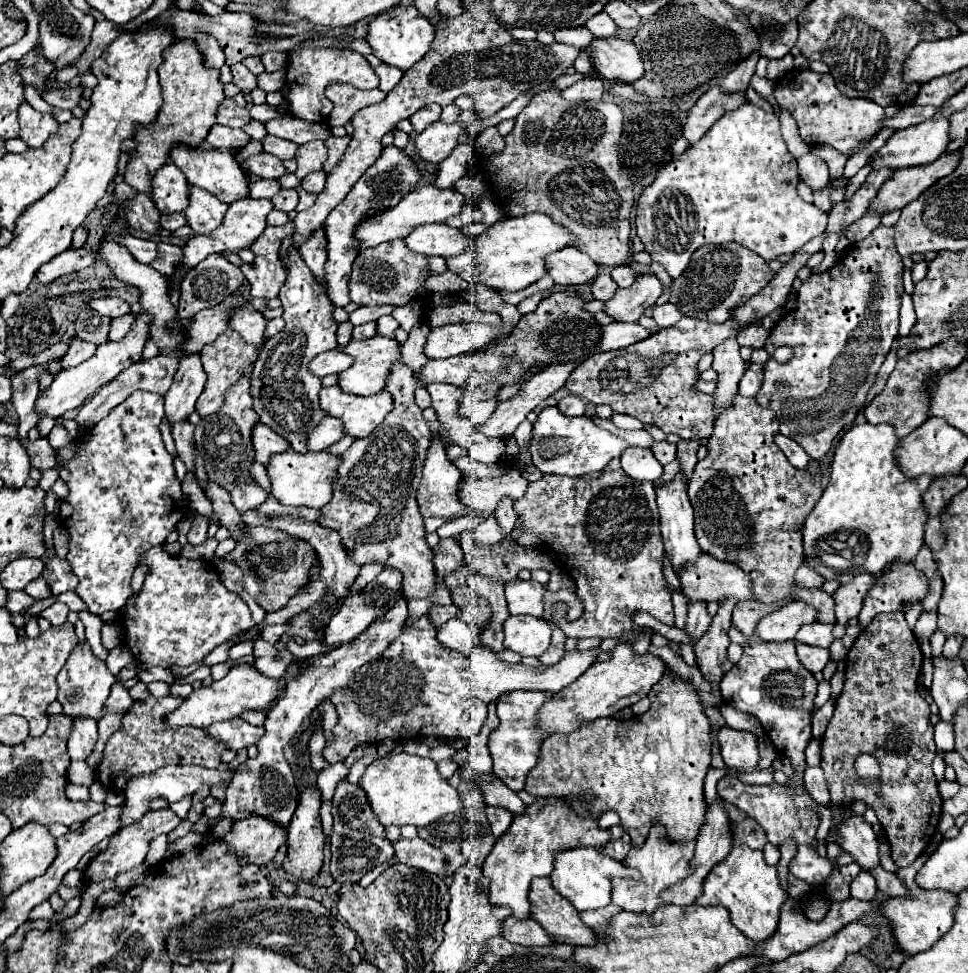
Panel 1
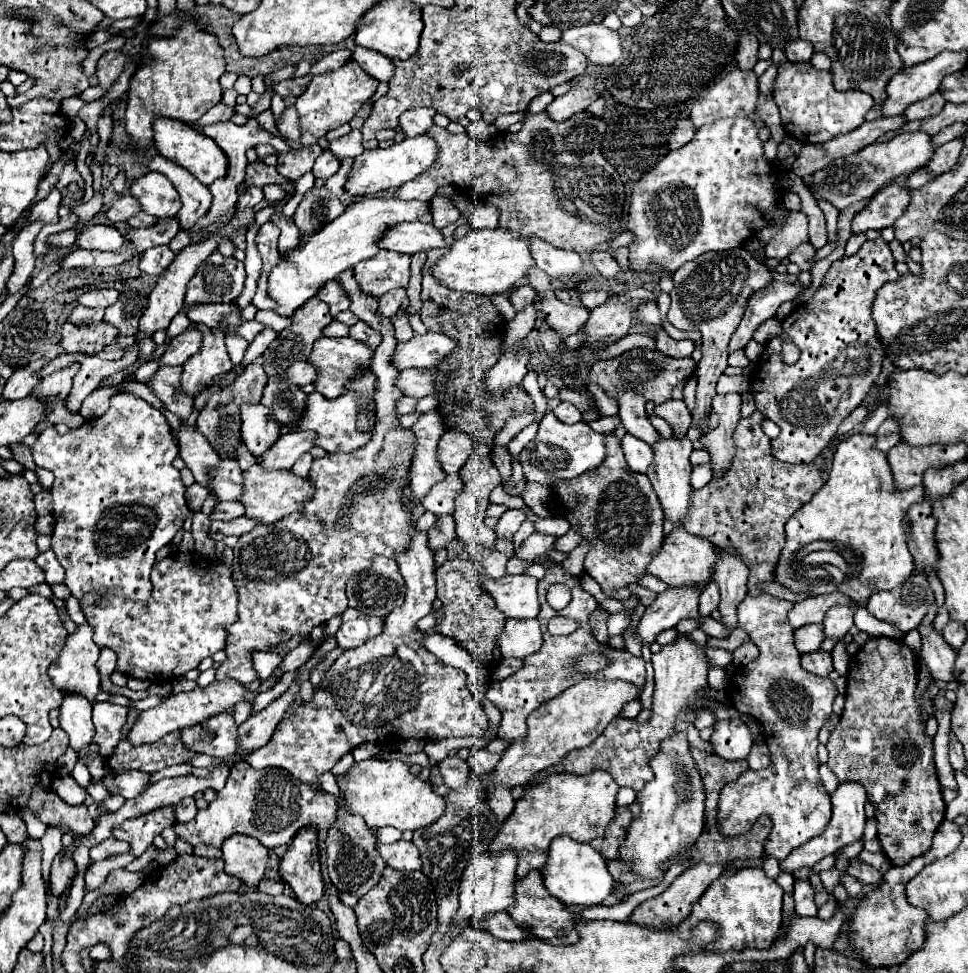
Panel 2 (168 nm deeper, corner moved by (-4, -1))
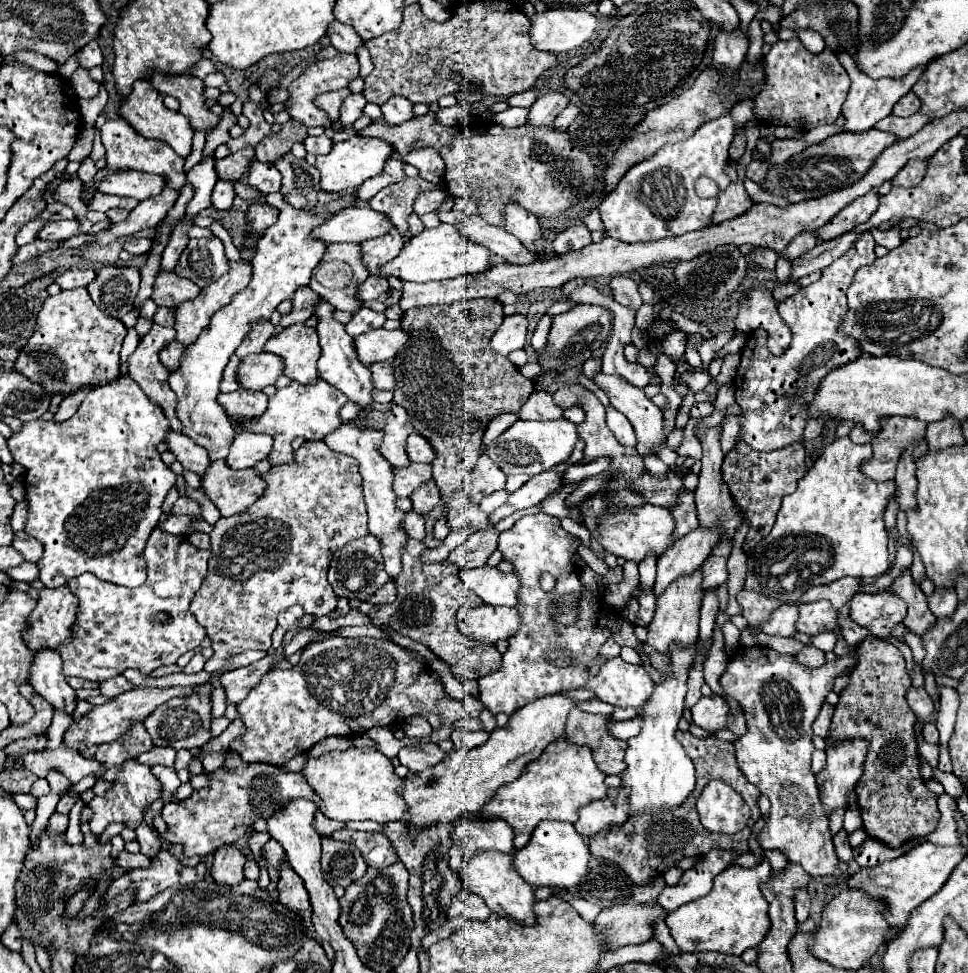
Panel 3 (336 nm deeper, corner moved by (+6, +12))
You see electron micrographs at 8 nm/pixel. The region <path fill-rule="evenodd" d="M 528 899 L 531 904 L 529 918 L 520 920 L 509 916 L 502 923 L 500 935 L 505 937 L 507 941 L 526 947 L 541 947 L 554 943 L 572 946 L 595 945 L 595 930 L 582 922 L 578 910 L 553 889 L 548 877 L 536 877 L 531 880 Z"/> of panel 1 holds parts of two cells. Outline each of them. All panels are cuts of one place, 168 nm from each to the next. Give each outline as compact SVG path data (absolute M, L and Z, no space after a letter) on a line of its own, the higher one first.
M536 877L531 880L528 899L531 904L530 917L541 925L542 930L545 930L553 943L572 946L595 945L595 930L582 922L578 910L553 889L548 877Z
M509 916L502 923L501 936L512 944L526 947L541 947L554 944L541 925L532 917L520 920Z

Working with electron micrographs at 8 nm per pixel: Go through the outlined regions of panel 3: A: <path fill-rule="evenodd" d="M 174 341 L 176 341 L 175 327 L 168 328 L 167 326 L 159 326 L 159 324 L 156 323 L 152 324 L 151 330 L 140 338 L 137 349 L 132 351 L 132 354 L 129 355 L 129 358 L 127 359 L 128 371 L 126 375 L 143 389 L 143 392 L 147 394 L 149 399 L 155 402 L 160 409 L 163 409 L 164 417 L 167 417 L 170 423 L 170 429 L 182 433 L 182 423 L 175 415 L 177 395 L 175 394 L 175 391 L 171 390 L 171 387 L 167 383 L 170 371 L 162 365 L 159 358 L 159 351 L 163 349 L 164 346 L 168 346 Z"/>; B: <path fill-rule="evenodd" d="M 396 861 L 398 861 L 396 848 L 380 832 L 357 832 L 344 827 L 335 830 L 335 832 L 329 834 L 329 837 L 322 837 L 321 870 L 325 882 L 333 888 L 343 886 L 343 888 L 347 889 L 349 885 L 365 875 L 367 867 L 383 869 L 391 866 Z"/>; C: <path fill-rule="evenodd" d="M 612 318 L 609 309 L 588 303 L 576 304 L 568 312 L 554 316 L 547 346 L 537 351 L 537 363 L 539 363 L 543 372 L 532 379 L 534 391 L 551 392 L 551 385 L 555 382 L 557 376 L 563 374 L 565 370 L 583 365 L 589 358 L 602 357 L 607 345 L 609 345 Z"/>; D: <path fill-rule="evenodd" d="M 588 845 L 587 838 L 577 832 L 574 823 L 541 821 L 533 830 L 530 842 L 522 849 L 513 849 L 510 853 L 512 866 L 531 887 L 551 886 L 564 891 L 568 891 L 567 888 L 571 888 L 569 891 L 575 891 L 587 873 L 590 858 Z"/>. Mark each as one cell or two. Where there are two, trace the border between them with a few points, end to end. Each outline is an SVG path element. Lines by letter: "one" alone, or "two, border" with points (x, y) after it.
A: one
B: two, border (328, 837), (353, 845), (361, 853), (367, 866)
C: one
D: one

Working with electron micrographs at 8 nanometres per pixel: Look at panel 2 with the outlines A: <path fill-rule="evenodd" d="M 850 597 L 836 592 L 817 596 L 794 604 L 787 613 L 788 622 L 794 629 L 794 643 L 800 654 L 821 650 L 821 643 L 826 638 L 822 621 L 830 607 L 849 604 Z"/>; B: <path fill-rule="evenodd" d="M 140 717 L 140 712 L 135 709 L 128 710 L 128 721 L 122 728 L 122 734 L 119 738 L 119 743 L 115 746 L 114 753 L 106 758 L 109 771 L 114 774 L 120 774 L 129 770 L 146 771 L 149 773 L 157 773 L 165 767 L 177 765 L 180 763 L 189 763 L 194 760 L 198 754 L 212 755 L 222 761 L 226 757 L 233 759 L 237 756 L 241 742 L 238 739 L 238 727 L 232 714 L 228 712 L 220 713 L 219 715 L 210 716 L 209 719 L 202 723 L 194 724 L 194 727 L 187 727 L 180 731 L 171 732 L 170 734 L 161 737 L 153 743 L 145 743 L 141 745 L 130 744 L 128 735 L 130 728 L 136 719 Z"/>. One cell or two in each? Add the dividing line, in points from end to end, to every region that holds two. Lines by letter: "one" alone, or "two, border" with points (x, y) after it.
A: two, border (821, 624), (810, 623), (799, 626), (794, 630)
B: two, border (181, 732), (181, 741), (188, 748), (198, 753)

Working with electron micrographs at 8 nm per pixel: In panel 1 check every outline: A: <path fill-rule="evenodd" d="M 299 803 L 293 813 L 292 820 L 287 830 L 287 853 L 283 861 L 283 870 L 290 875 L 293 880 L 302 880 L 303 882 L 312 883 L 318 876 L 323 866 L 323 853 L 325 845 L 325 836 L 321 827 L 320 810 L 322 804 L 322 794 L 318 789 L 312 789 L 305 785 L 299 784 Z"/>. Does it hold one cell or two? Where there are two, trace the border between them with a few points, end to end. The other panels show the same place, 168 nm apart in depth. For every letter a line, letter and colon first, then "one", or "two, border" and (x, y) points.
A: one

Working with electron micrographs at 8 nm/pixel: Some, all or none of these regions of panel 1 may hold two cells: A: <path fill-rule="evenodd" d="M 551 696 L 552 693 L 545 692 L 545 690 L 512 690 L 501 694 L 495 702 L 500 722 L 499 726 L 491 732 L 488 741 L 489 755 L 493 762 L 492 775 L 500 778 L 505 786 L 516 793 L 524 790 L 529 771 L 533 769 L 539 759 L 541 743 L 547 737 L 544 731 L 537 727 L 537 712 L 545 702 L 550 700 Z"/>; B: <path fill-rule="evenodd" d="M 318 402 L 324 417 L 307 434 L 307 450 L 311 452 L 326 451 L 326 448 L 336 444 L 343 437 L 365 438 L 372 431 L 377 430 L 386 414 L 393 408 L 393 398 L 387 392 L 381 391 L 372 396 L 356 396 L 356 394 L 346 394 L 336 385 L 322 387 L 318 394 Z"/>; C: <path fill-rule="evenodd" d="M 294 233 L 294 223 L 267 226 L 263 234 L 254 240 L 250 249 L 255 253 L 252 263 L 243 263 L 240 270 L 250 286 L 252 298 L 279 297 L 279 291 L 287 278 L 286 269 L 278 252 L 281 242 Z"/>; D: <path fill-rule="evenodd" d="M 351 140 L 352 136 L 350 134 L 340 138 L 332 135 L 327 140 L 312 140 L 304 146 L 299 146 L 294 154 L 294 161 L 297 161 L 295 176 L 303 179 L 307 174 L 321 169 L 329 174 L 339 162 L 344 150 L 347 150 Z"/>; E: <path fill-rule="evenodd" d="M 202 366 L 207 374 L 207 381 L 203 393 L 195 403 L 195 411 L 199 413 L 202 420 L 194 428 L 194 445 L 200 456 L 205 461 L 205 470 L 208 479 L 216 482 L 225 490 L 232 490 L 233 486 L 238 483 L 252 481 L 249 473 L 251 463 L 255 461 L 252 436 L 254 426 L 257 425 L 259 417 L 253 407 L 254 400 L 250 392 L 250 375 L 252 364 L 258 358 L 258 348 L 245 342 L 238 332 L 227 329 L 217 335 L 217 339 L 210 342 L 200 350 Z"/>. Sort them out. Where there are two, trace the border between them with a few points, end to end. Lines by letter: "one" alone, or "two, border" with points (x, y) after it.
A: one
B: two, border (324, 417), (335, 417), (341, 423), (341, 432), (344, 436)
C: one
D: two, border (324, 141), (327, 154), (322, 168)
E: two, border (248, 374), (242, 374), (224, 392), (217, 411), (208, 413), (202, 418)

